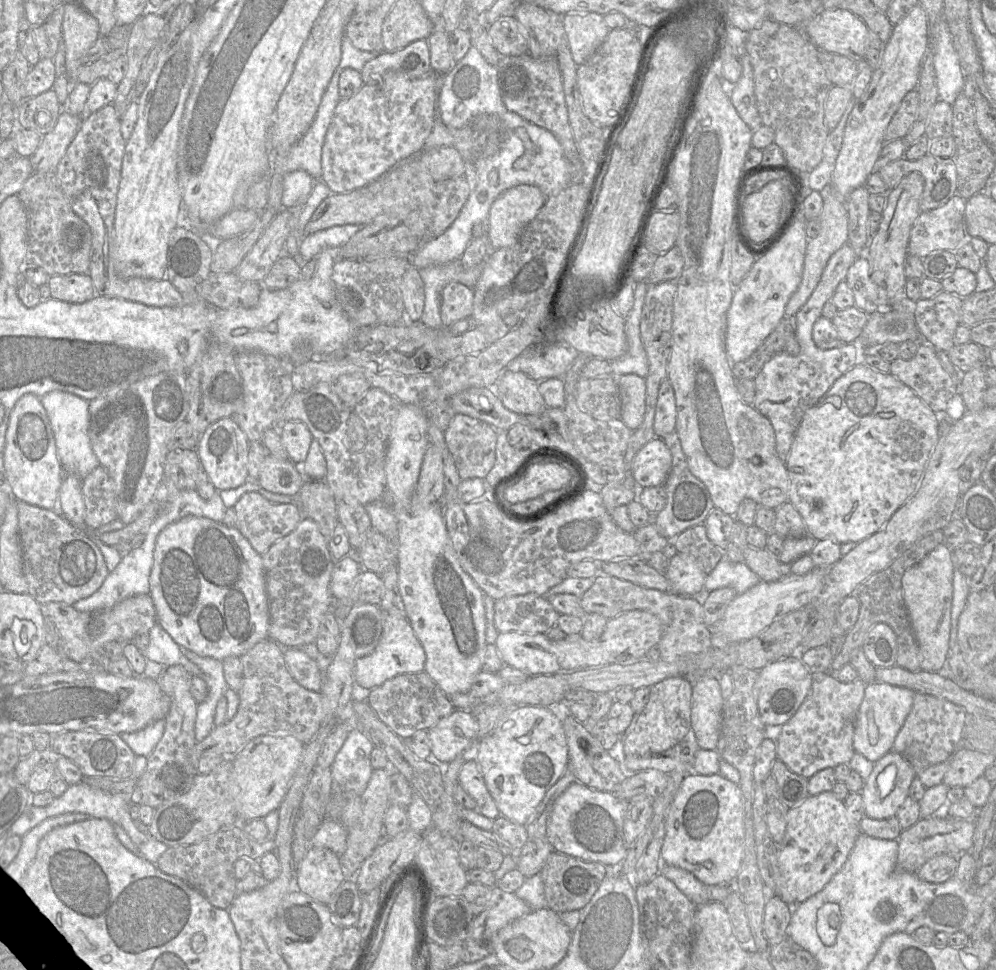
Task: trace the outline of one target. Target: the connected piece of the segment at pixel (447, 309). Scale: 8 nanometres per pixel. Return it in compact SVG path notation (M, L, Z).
M449 282L439 295L439 313L444 328L463 318L470 318L474 290L459 282Z

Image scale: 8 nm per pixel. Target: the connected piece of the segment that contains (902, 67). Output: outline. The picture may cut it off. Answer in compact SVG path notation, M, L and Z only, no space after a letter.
M918 3L899 24L894 25L892 35L885 44L881 64L874 70L863 95L856 99L848 118L831 177L831 186L841 198L846 199L853 190L864 186L872 172L879 167L880 153L885 144L885 131L905 95L917 88L928 43L928 18Z

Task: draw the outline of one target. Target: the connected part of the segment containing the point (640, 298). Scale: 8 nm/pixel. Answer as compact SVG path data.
M647 281L634 283L634 304L629 314L625 317L628 350L622 357L610 361L612 375L615 377L636 374L646 378L648 375L648 359L640 335L642 309L648 288Z

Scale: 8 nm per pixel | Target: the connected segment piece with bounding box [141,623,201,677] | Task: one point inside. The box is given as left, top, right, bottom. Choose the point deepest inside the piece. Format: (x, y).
(162, 649)

